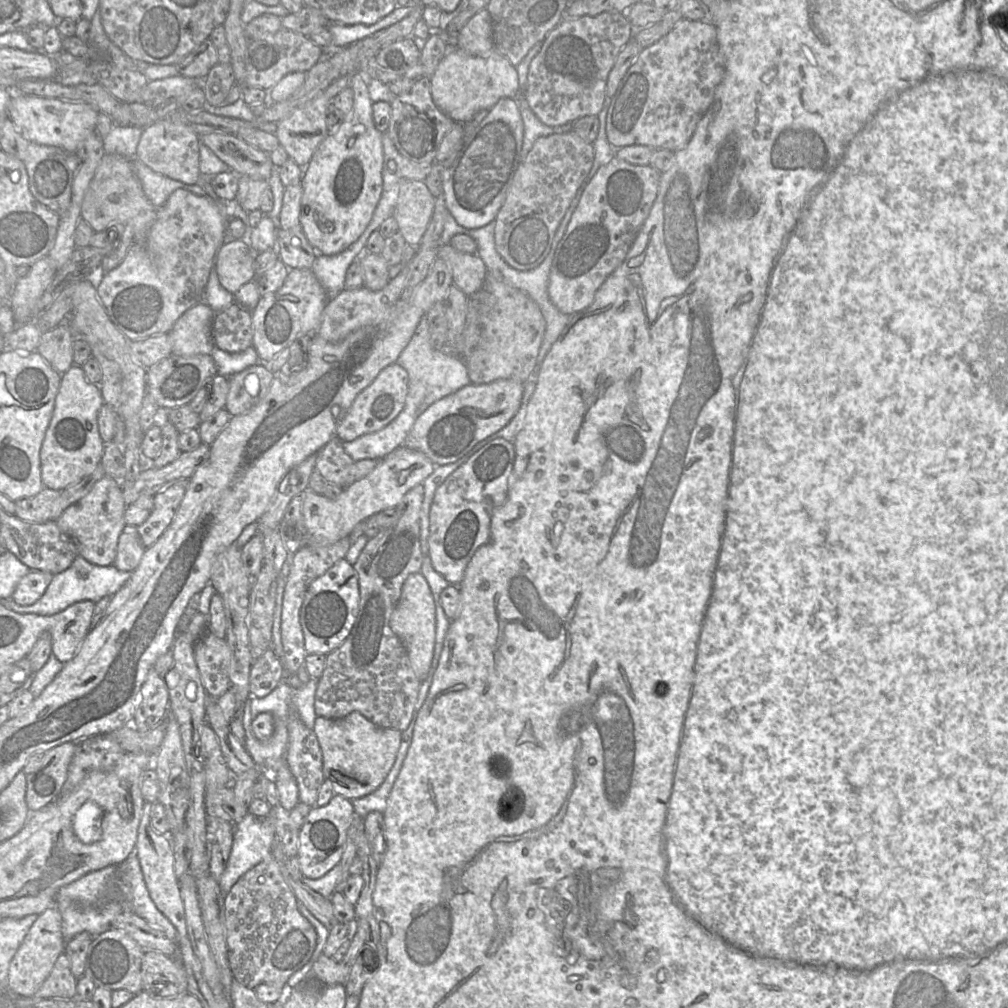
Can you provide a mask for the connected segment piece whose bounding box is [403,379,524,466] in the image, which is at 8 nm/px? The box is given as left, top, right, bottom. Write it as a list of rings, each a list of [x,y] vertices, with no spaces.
[[[498,379],[485,384],[469,384],[430,405],[415,421],[403,445],[421,451],[436,466],[452,463],[477,443],[506,426],[522,404],[524,383],[513,379]]]

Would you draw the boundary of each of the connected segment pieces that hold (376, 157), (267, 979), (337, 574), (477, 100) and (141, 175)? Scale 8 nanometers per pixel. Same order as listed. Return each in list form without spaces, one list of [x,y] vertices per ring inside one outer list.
[[[350,75],[353,109],[336,132],[327,136],[304,167],[299,226],[319,255],[334,255],[354,243],[366,230],[383,190],[383,137],[373,120],[373,101],[365,78]]]
[[[273,854],[247,871],[233,885],[223,898],[223,905],[230,968],[234,978],[244,986],[253,989],[259,984],[268,984],[283,990],[290,977],[311,962],[317,946],[317,932],[299,912],[298,900]]]
[[[345,559],[338,561],[309,585],[300,609],[300,623],[308,654],[329,654],[350,634],[359,606],[358,575]]]
[[[452,48],[429,77],[435,105],[456,123],[466,124],[482,110],[489,110],[500,99],[521,96],[516,66],[495,50],[486,56],[474,56]]]
[[[136,158],[131,159],[131,162],[146,197],[155,207],[163,206],[177,189],[183,189],[198,196],[207,196],[203,187],[198,184],[184,184],[156,173]]]

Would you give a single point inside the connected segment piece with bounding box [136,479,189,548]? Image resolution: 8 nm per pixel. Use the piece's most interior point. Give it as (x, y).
(167, 501)

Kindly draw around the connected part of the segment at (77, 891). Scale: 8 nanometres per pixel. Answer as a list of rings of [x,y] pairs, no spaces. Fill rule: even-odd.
[[[110,865],[92,871],[78,880],[60,888],[56,895],[56,907],[62,915],[62,934],[67,942],[81,932],[93,937],[113,929],[113,920],[124,911],[124,906],[117,899],[104,901],[109,883],[117,876],[117,866]]]

